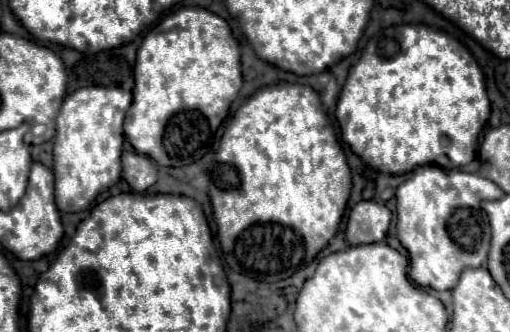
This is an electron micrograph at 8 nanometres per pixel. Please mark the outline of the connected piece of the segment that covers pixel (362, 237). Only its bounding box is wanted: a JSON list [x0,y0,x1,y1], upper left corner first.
[345,201,391,245]

